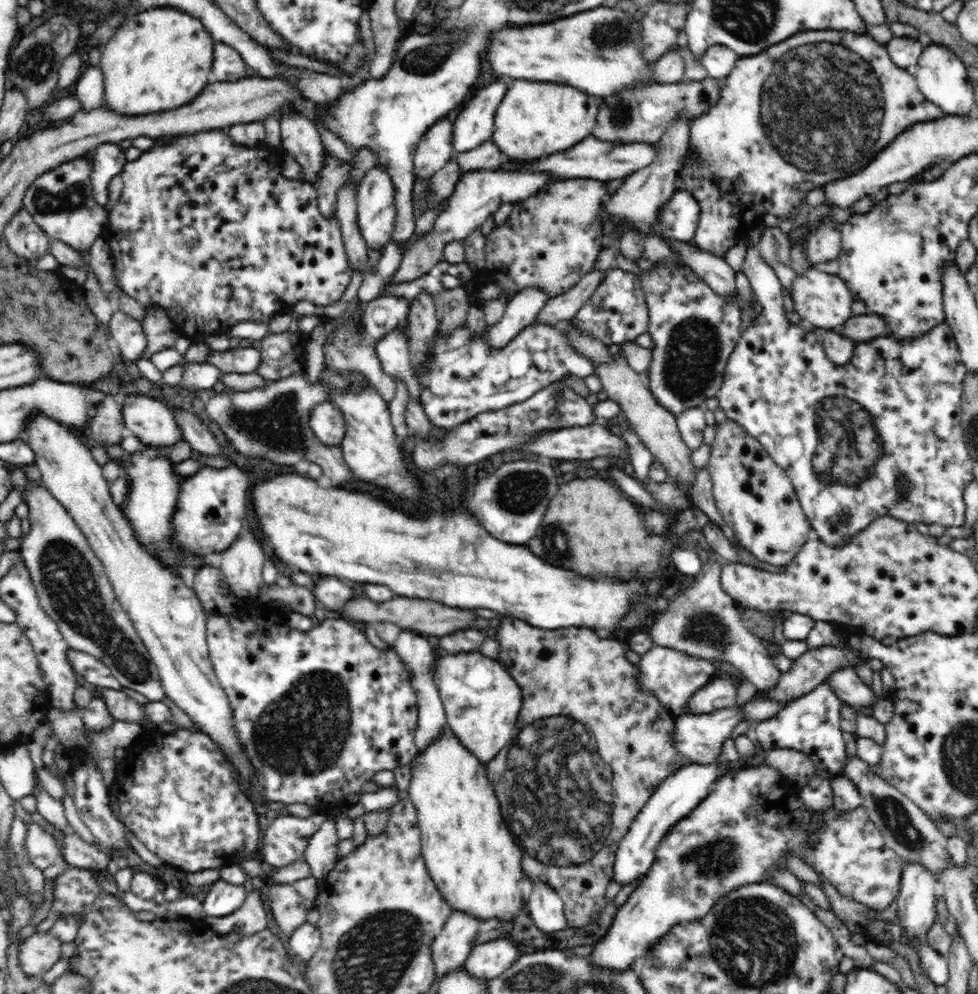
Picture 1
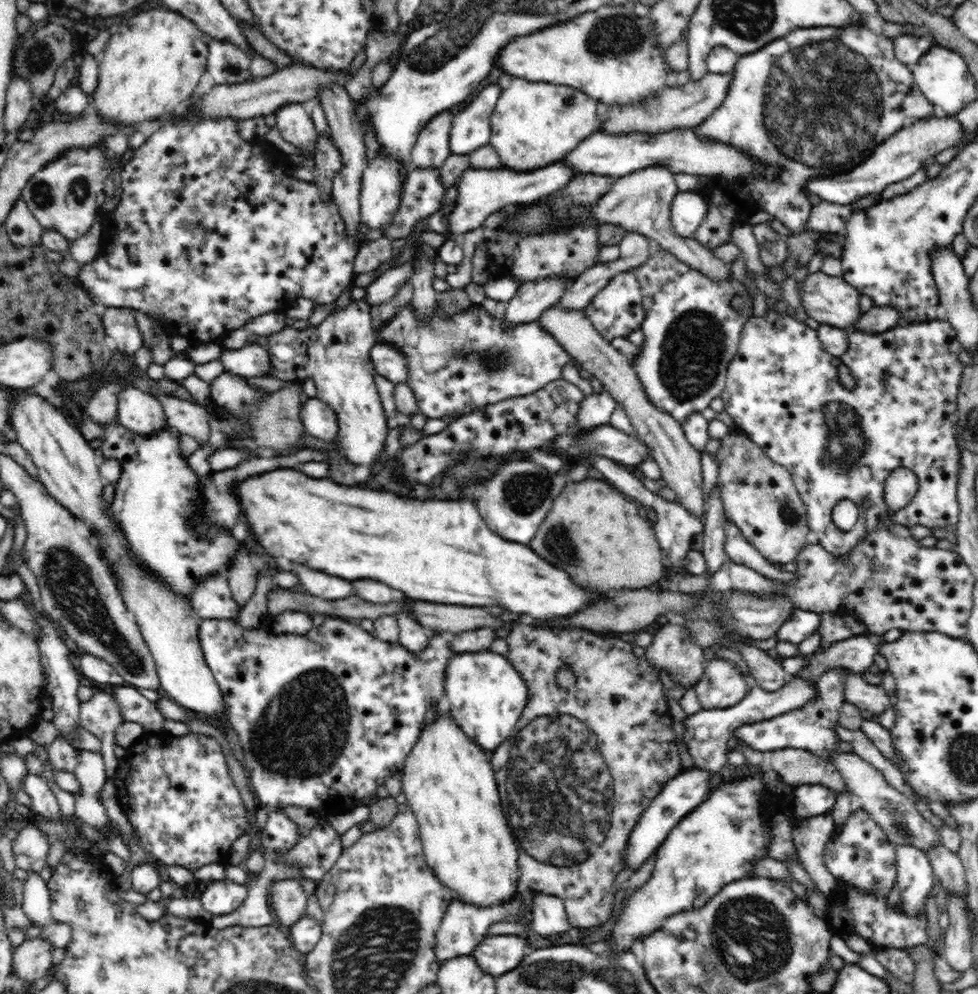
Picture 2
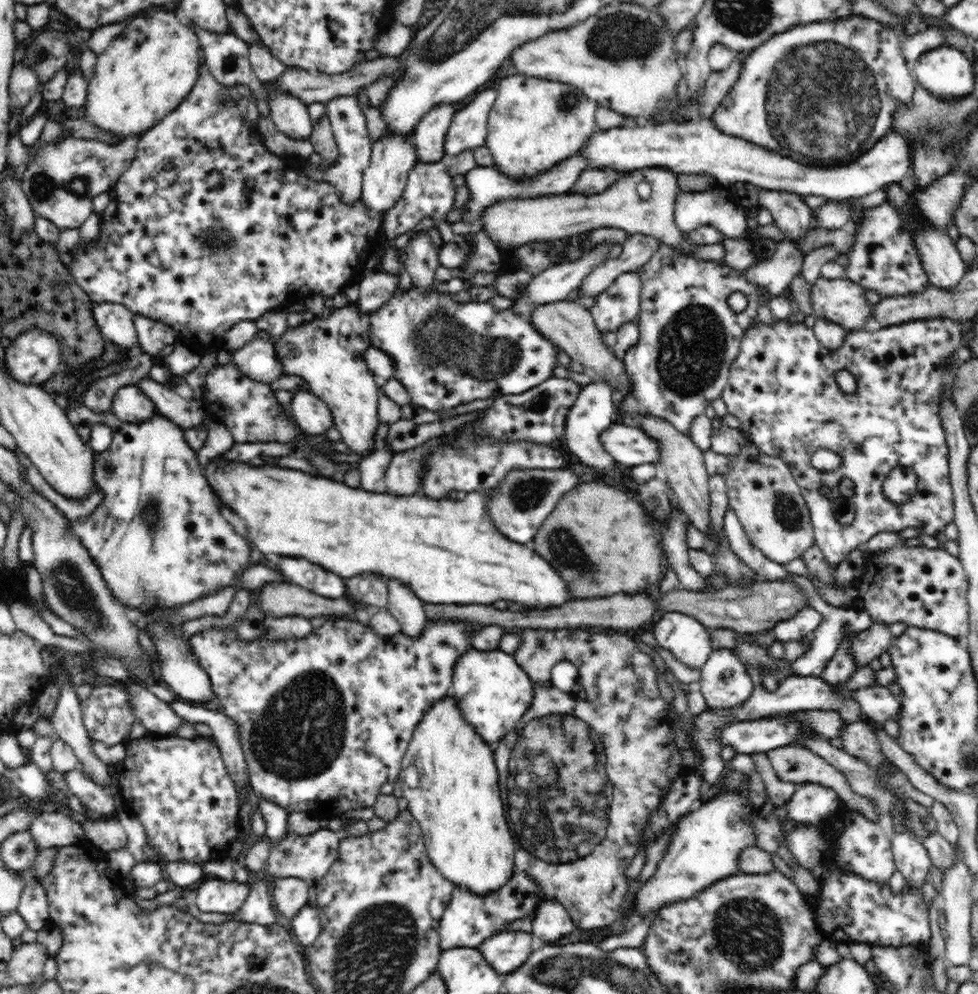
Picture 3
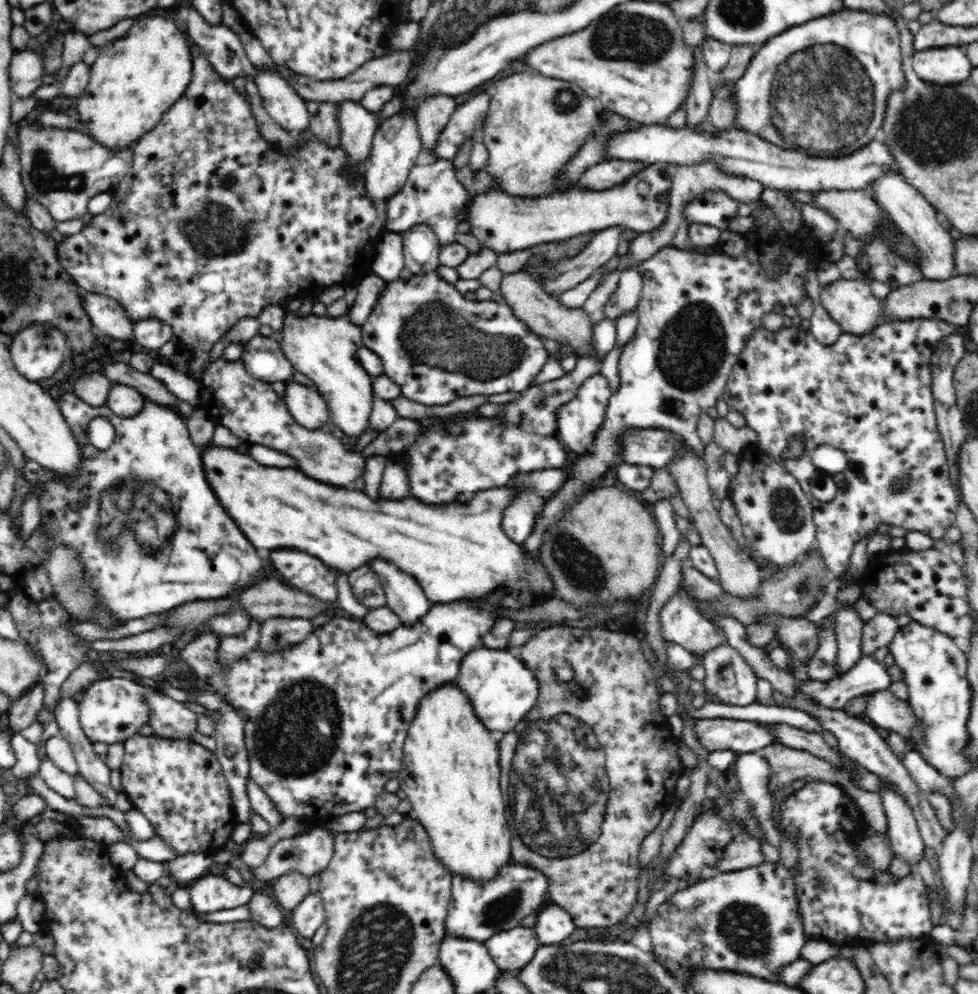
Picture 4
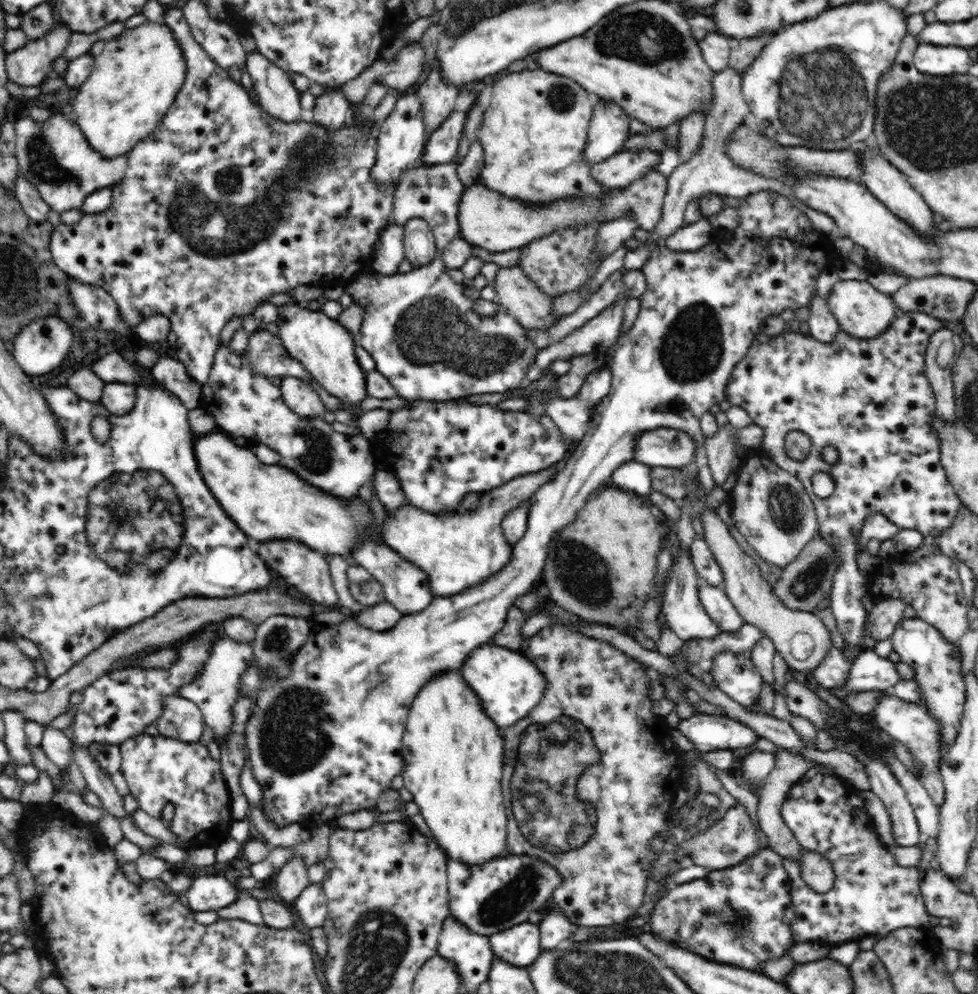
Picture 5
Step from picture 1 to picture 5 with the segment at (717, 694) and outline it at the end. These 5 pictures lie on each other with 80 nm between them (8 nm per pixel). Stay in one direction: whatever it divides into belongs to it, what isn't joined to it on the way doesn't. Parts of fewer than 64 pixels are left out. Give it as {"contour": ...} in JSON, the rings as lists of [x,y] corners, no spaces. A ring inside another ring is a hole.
{"contour":[[[717,652],[706,666],[717,689],[738,701],[742,706],[758,704],[764,681],[758,668],[751,663],[750,652]]]}

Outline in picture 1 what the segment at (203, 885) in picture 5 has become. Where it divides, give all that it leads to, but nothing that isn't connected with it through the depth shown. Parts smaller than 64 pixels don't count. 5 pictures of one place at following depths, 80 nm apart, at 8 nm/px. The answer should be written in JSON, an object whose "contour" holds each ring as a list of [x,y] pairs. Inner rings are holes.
{"contour":[[[224,880],[212,884],[210,892],[204,898],[204,918],[224,917],[232,914],[244,904],[249,894],[248,888],[236,886]]]}

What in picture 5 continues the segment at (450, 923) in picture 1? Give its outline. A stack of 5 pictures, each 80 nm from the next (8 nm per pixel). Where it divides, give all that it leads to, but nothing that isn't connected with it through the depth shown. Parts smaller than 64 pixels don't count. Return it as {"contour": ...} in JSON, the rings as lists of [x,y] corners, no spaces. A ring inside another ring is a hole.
{"contour":[[[504,854],[486,864],[462,864],[447,858],[449,912],[460,925],[480,936],[490,936],[529,920],[530,912],[543,909],[560,886],[559,872],[538,856]]]}

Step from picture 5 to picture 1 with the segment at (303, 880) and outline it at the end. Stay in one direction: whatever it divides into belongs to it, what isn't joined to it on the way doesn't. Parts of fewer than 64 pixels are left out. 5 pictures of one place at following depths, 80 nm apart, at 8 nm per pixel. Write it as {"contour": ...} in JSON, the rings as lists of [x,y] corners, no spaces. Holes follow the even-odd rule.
{"contour":[[[277,883],[265,895],[270,901],[270,912],[278,930],[284,936],[292,936],[301,925],[307,922],[309,902],[294,890],[291,884]]]}

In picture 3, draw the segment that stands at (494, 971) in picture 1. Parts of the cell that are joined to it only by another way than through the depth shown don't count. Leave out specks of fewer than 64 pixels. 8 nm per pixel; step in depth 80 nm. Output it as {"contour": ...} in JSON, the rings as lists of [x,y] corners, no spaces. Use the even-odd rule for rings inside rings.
{"contour":[[[504,930],[493,934],[477,948],[484,961],[503,976],[520,968],[537,944],[537,939],[530,932]]]}

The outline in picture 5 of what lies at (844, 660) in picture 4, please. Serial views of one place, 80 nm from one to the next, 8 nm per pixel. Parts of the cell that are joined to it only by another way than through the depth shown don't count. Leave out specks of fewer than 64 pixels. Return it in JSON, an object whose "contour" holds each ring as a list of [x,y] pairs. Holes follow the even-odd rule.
{"contour":[[[910,312],[896,317],[882,334],[871,339],[859,339],[838,331],[832,342],[820,342],[810,334],[790,331],[772,337],[764,330],[755,336],[744,358],[736,364],[725,390],[728,403],[742,408],[754,425],[764,430],[761,445],[770,460],[804,485],[815,506],[818,532],[839,554],[830,592],[831,610],[847,644],[843,655],[850,661],[865,650],[862,628],[868,614],[862,606],[862,597],[868,592],[869,577],[859,569],[855,555],[855,533],[861,533],[864,520],[872,512],[881,512],[901,529],[918,530],[924,539],[934,539],[952,526],[962,503],[941,464],[941,441],[933,428],[936,400],[925,371],[930,336],[940,328],[943,328],[940,319],[923,312]],[[790,431],[803,432],[812,441],[810,453],[800,462],[792,460],[784,450],[785,436]],[[828,447],[838,450],[839,464],[824,462],[821,452]],[[818,472],[830,475],[834,481],[835,491],[830,497],[822,499],[812,491],[811,478]]]}

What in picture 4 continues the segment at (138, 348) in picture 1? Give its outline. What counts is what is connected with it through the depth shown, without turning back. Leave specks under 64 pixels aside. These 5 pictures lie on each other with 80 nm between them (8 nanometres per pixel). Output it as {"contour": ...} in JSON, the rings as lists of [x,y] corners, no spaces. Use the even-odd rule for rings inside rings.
{"contour":[[[83,291],[82,306],[95,332],[133,343],[134,322],[118,301],[103,294]]]}

